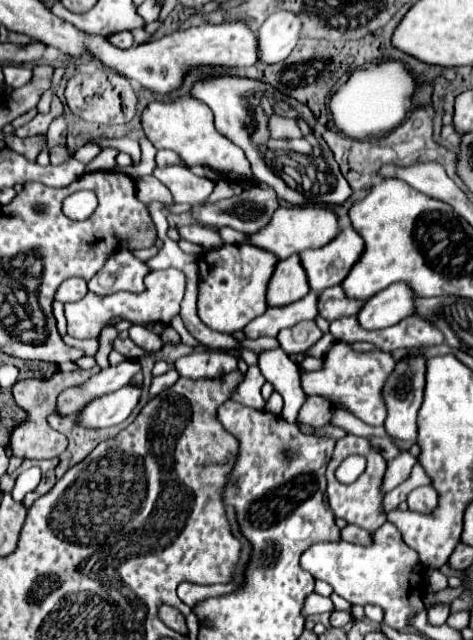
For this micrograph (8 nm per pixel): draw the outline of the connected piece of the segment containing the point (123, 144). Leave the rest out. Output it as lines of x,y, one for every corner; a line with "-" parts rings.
93,137
89,142
97,143
101,146
102,149
107,147
113,147
119,149
120,152
125,152
132,157
133,164
137,165
141,159
141,148
137,141
132,140
128,137
123,138
102,138
102,137

